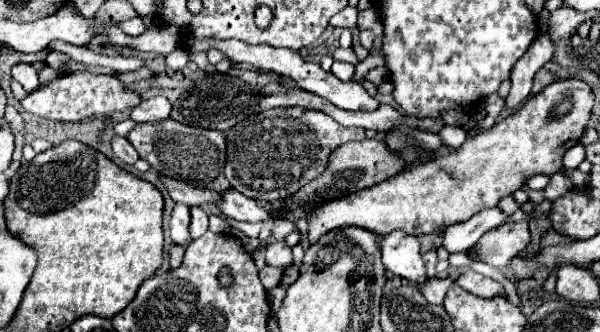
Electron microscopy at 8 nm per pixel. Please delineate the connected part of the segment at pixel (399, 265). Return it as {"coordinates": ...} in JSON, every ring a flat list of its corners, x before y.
{"coordinates":[[400,230,390,232,378,240,382,254,382,264,394,276,422,284,426,280,424,262,420,256,420,242,416,236,404,234]]}

